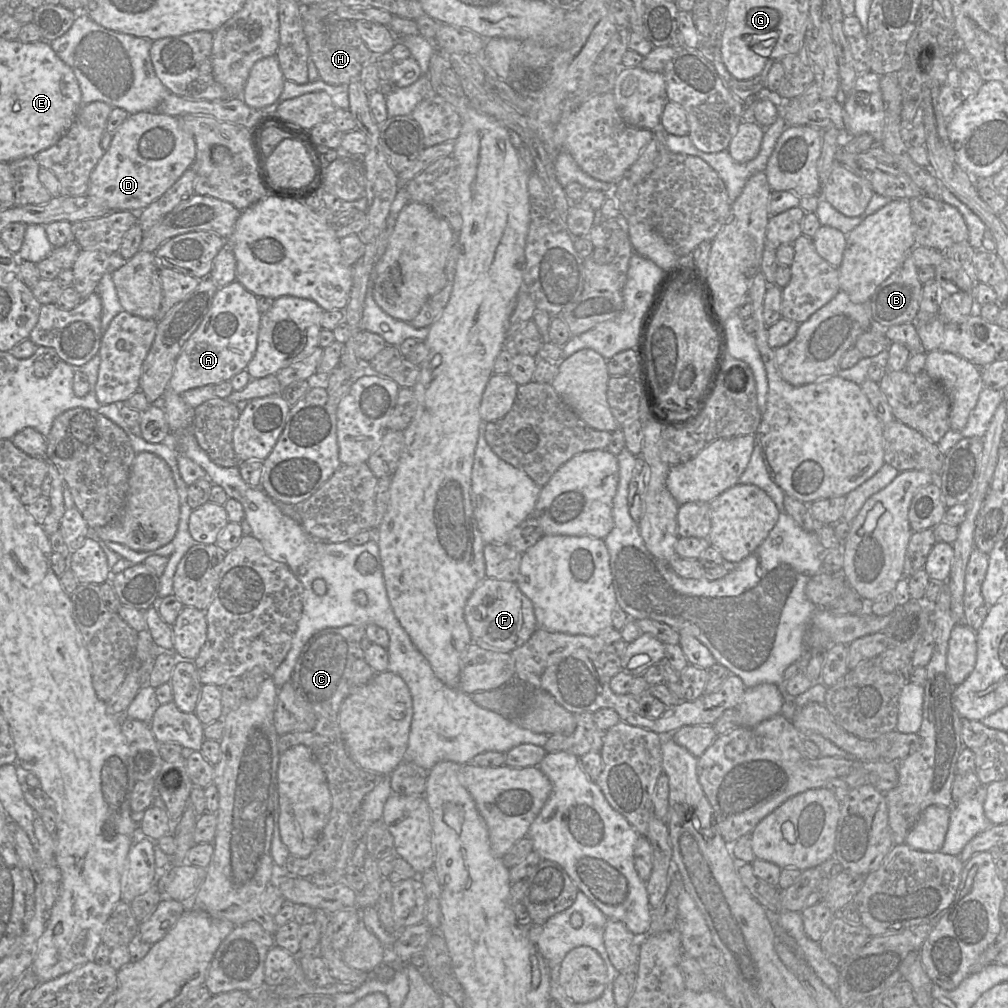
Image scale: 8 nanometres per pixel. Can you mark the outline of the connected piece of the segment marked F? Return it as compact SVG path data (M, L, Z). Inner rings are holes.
M486 577L468 598L464 617L472 642L499 652L511 652L522 646L538 628L531 600L520 590L516 581ZM486 600L491 600L482 606Z

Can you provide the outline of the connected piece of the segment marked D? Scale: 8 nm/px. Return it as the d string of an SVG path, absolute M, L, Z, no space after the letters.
M157 110L129 114L114 132L109 148L93 169L87 194L111 211L140 212L174 185L182 174L193 165L195 158L195 139L181 126L179 118Z

